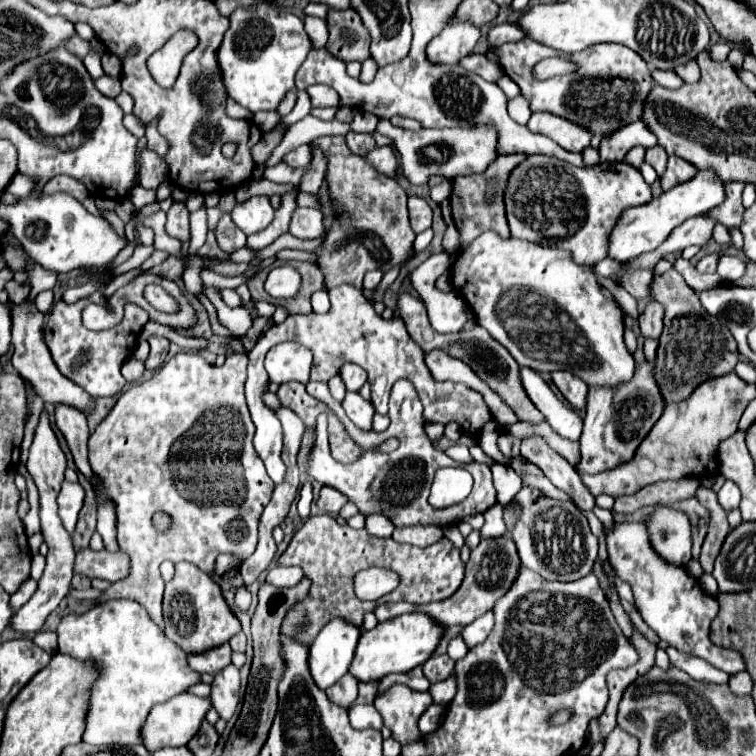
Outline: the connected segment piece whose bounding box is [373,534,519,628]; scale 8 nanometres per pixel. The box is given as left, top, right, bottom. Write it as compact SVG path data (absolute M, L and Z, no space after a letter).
M509 534L501 536L501 538L481 540L479 546L471 552L471 560L467 562L463 584L459 586L459 590L453 596L449 596L443 602L431 602L431 604L423 604L423 606L411 606L409 602L389 602L389 604L377 606L373 612L375 612L379 622L391 620L391 618L395 618L403 612L423 612L423 614L431 616L435 622L439 622L439 626L443 626L443 628L449 628L449 626L455 626L455 624L467 626L479 614L491 610L495 600L501 598L511 588L511 584L517 576L517 570L519 570L519 558L517 558L515 542Z

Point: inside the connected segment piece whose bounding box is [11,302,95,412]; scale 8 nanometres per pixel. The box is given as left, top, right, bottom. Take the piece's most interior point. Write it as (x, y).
(31, 358)

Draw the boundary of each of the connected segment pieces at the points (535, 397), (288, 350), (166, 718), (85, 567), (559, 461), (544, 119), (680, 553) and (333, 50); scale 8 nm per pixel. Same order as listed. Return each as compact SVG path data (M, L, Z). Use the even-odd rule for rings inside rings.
M521 368L521 382L523 382L529 398L537 406L537 410L551 424L551 428L561 438L577 440L581 434L581 428L583 428L583 420L579 418L579 414L573 408L565 406L535 370Z
M281 342L267 352L265 370L269 372L271 382L283 384L297 380L307 384L311 370L311 352L297 342Z
M177 694L175 698L153 706L151 714L147 716L147 722L143 724L143 730L139 732L143 746L149 752L155 752L167 746L185 746L191 740L191 736L199 730L199 724L205 718L205 712L209 710L209 706L211 706L209 698L199 698L191 694Z
M83 548L75 556L75 574L83 574L89 580L103 578L109 582L123 580L129 574L129 558L125 552L107 552L107 550L91 550Z
M527 436L521 440L521 456L529 462L537 464L541 472L561 490L565 490L577 504L579 510L591 510L595 506L595 496L583 486L579 474L573 470L573 466L561 458L561 454L555 454L547 442L539 436Z
M535 112L529 118L527 128L531 132L551 138L553 142L557 142L559 146L563 146L569 152L583 152L589 146L589 140L593 138L593 134L589 130L585 130L565 118L547 114L547 112Z
M657 506L649 516L645 516L645 526L651 538L651 546L655 552L663 556L665 562L673 562L673 566L683 566L691 560L691 520L685 512Z
M351 8L347 10L329 10L327 14L329 26L329 42L327 52L343 62L363 62L369 58L369 40L363 20Z

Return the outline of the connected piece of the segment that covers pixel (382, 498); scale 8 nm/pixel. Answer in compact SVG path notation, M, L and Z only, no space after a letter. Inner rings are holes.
M399 380L395 382L393 390L391 390L391 400L389 400L389 416L391 416L391 426L385 432L361 432L347 416L345 410L341 408L341 404L337 400L333 400L329 386L325 382L309 382L307 384L307 392L319 400L323 400L343 422L345 430L349 432L349 436L353 438L355 444L359 444L365 452L351 464L341 464L335 462L329 454L329 442L327 442L327 416L321 414L317 418L317 446L311 452L311 468L309 468L309 478L313 482L319 482L321 486L331 486L335 490L339 490L341 494L345 494L363 516L367 514L387 514L387 518L391 518L391 522L395 522L395 528L405 528L405 526L451 526L457 518L463 516L473 516L473 514L483 514L485 510L489 510L496 503L496 490L491 478L491 470L485 464L459 464L459 468L469 470L469 474L473 476L475 484L471 490L471 494L455 504L453 508L443 508L443 510L435 510L431 508L431 504L427 502L429 496L429 486L431 486L431 478L435 474L437 468L443 466L456 466L456 461L449 458L445 452L437 450L431 446L431 440L427 438L421 422L421 406L419 406L419 398L415 394L415 388L411 386L411 382L407 380ZM397 436L399 438L399 448L391 454L383 454L377 450L379 444L383 444L387 438ZM357 470L375 470L375 476L371 478L371 482L363 482L361 476L357 476Z

